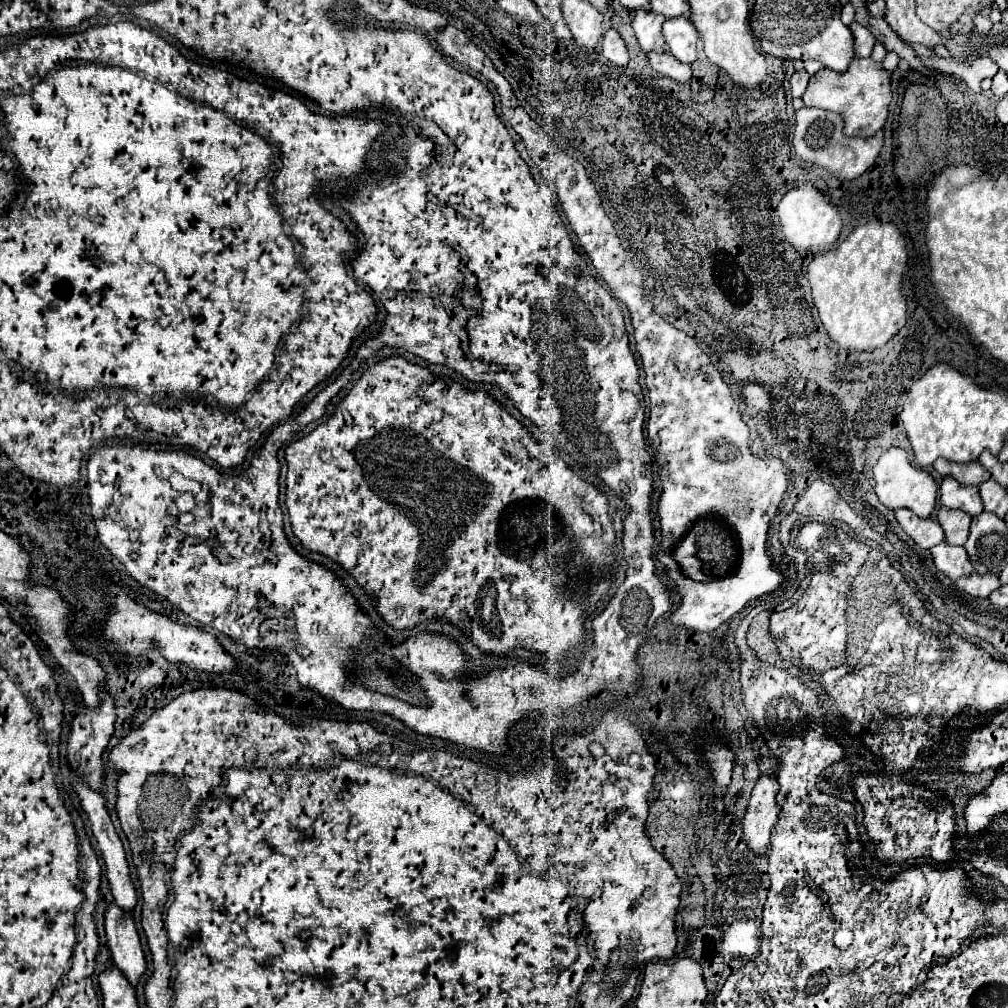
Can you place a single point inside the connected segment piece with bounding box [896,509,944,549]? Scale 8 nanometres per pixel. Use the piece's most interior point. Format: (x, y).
(926, 533)

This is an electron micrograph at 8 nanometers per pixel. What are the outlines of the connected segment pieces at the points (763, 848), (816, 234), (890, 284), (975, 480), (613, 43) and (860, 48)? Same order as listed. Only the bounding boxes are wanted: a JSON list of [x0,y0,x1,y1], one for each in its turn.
[[742,777,778,855],[776,185,842,251],[808,221,906,351],[934,461,990,487],[602,29,628,67],[850,21,876,57]]

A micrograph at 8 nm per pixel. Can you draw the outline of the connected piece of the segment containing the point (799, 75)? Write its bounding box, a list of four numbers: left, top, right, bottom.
[790,69,810,97]

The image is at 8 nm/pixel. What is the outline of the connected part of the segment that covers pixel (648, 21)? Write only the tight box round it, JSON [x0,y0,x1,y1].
[632,11,666,53]

